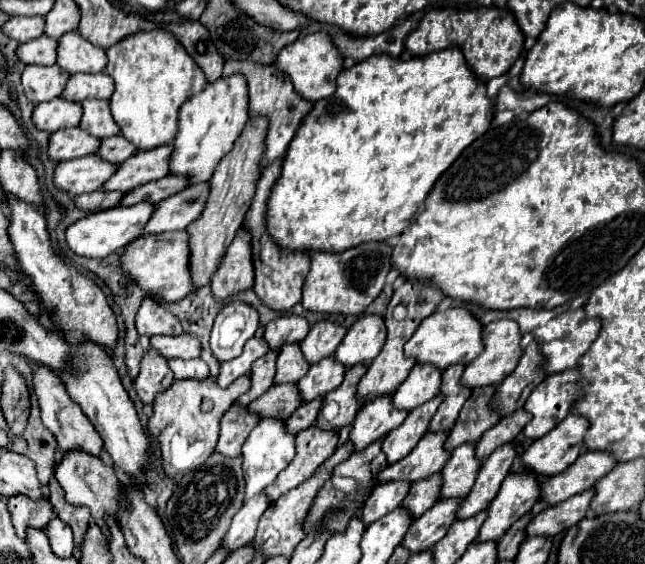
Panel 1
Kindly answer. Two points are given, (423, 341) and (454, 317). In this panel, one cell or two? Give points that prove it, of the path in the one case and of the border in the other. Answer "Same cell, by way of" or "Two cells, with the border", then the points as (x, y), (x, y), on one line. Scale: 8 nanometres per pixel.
Same cell, by way of (444, 342)

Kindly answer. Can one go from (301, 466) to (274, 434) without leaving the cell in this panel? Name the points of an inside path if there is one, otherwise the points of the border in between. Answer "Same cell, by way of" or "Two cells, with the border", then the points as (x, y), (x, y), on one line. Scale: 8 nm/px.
Two cells, with the border (264, 492), (267, 486), (275, 483), (277, 476), (289, 466), (291, 460), (294, 460), (296, 454), (296, 435)

